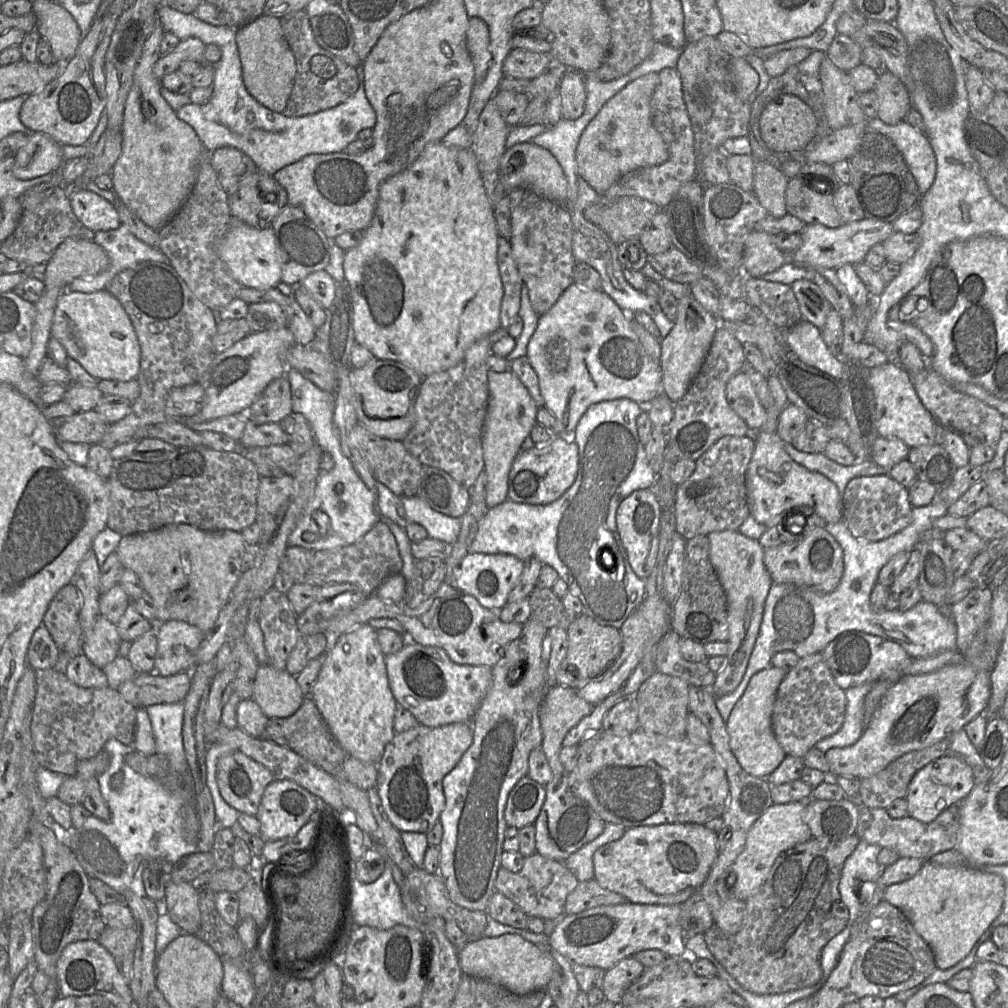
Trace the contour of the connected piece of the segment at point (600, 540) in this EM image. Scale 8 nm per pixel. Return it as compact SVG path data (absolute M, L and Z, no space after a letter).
M627 398L602 401L591 405L580 418L573 433L562 434L571 435L571 439L578 445L579 449L579 468L576 479L572 486L560 498L549 504L531 505L514 502L507 499L506 501L495 507L489 508L479 524L475 539L469 547L469 553L508 554L513 555L522 561L530 558L535 558L542 564L548 564L552 566L557 571L559 577L567 583L568 590L570 590L581 600L583 605L583 613L585 615L591 617L599 624L620 629L629 615L643 602L646 594L645 580L638 577L631 568L628 561L627 552L620 540L616 525L616 512L619 504L636 490L652 489L652 486L655 484L657 479L657 475L649 466L645 452L645 445L641 443L637 432L636 420L645 407L646 406L642 406L637 402Z

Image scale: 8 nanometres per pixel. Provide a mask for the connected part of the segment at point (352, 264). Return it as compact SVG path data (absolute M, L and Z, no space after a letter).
M435 141L426 144L420 156L409 167L380 185L373 218L363 231L360 243L345 251L343 261L344 279L352 296L355 342L367 348L376 359L398 361L425 378L456 366L474 342L501 327L500 307L504 289L497 262L499 233L493 205L486 194L481 174L472 149L447 146L442 141Z

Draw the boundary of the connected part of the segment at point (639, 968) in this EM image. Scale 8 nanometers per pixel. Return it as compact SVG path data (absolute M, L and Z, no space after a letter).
M634 956L619 961L614 967L606 970L602 990L605 999L621 1005L627 988L636 981L647 968Z

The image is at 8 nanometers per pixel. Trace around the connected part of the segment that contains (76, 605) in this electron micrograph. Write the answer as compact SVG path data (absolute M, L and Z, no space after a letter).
M71 582L56 593L43 617L42 624L57 647L69 655L82 652L83 631L78 619L82 606L83 595Z

